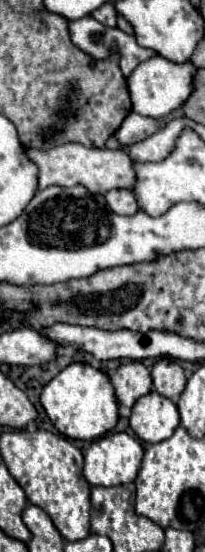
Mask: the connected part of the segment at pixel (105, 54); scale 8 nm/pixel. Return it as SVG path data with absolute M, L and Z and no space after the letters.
M84 16L80 20L68 22L68 30L70 30L72 44L78 46L82 52L86 52L94 60L106 60L114 52L118 52L124 78L128 78L130 72L140 62L154 56L154 52L150 52L148 48L138 46L132 34L126 34L120 28L104 26L92 16Z

